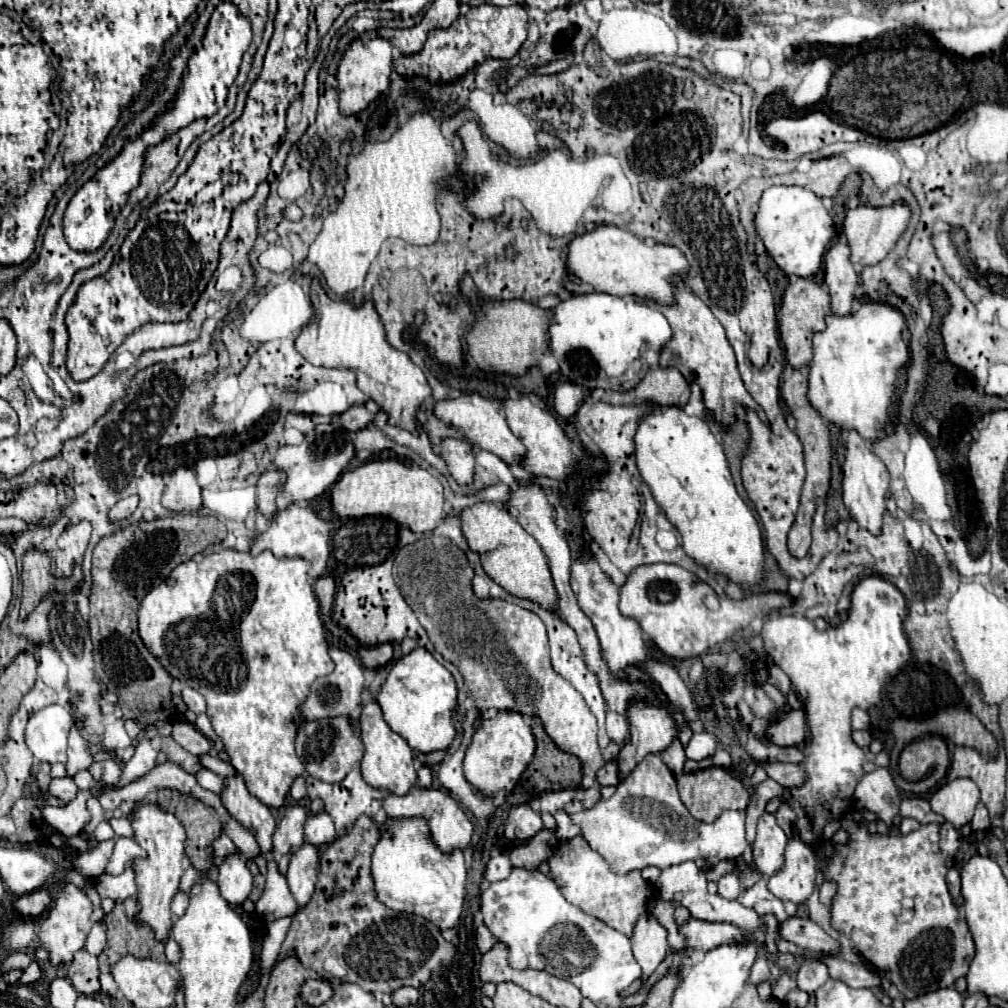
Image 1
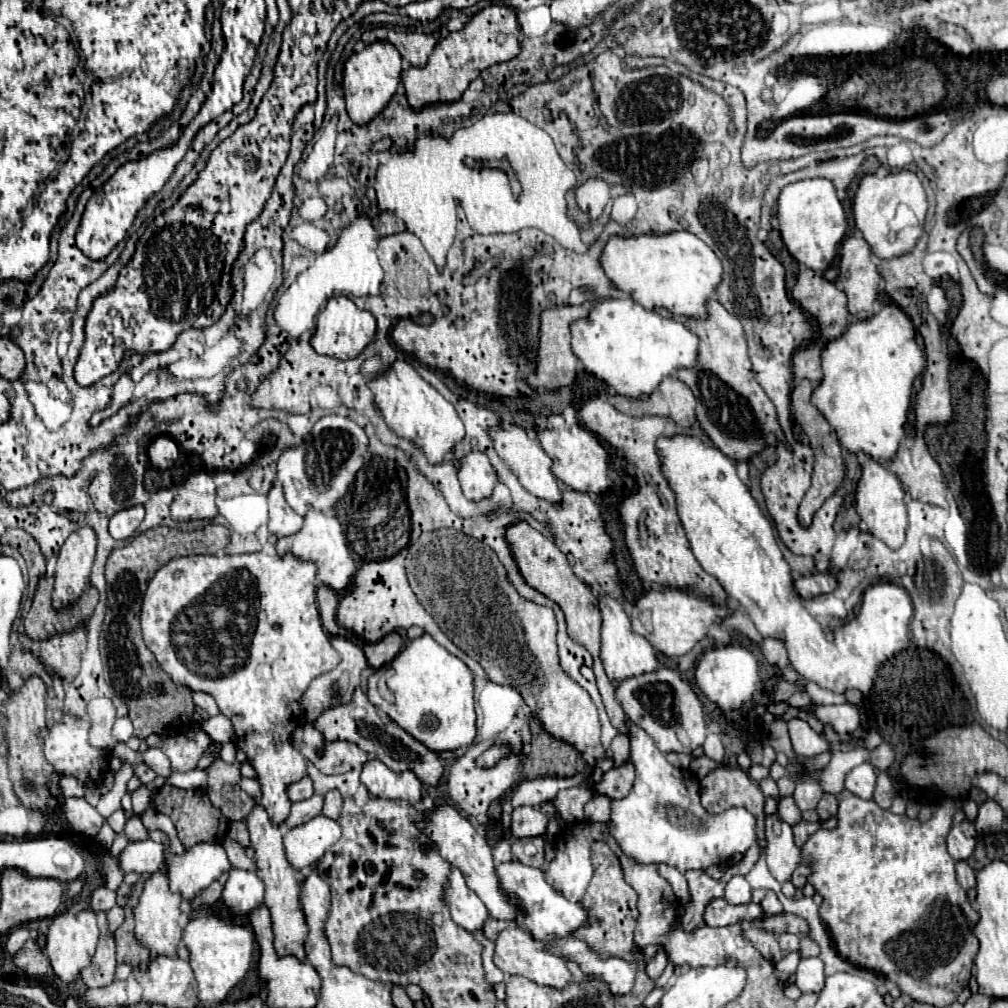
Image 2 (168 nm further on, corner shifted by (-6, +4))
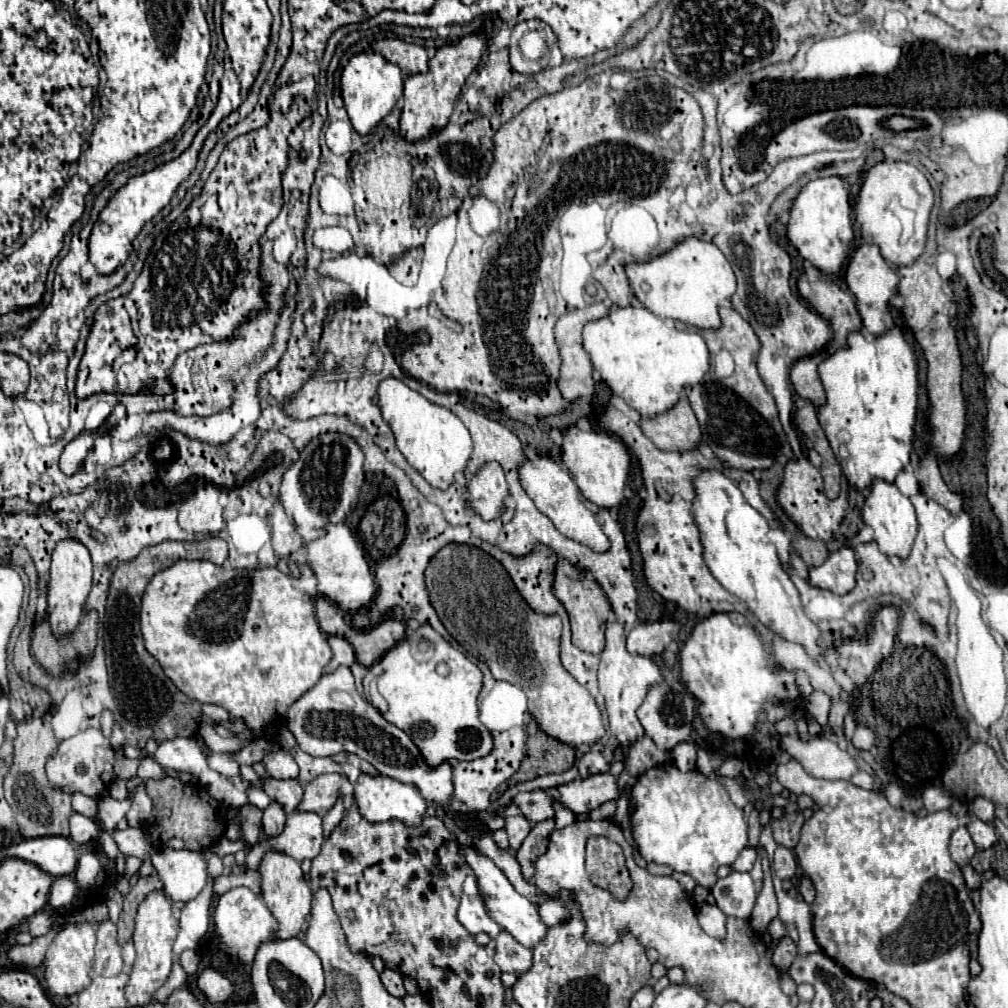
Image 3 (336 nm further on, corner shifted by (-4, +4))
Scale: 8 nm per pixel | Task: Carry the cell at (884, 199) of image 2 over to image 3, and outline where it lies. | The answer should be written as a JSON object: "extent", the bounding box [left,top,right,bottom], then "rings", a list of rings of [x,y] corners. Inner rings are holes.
{"extent":[855,161,935,267],"rings":[[[883,161],[871,167],[865,175],[857,205],[855,221],[861,227],[865,243],[881,247],[881,255],[895,267],[911,265],[927,245],[929,215],[935,203],[935,193],[927,177],[911,163]]]}

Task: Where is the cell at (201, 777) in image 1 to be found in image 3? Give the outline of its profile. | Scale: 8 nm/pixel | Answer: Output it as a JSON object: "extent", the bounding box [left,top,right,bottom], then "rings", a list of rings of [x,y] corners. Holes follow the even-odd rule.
{"extent":[247,785,271,811],"rings":[[[253,785],[249,787],[247,795],[249,795],[251,805],[255,805],[255,807],[257,807],[257,809],[261,809],[261,811],[265,811],[265,809],[267,809],[267,805],[271,803],[269,795],[267,795],[263,789],[257,789],[257,787],[253,787]]]}

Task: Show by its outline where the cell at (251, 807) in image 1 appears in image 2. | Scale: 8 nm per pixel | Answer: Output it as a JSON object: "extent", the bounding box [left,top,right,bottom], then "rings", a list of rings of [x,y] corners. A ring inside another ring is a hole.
{"extent":[245,803,307,961],"rings":[[[255,803],[255,807],[249,811],[245,817],[251,843],[255,849],[255,863],[257,863],[257,875],[265,883],[265,905],[271,911],[271,921],[273,921],[273,935],[275,935],[275,951],[279,957],[285,955],[295,955],[299,961],[305,959],[303,951],[303,941],[307,937],[307,925],[305,917],[301,911],[299,903],[299,885],[303,881],[303,873],[293,869],[289,861],[285,859],[285,849],[283,849],[283,829],[279,825],[273,825],[265,809]]]}

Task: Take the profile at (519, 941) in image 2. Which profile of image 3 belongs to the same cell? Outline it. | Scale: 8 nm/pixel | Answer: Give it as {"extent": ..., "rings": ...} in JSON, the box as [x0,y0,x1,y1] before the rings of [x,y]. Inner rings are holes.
{"extent":[495,931,533,973],"rings":[[[501,931],[495,939],[495,963],[507,973],[525,973],[533,965],[533,951],[523,947],[511,933]]]}

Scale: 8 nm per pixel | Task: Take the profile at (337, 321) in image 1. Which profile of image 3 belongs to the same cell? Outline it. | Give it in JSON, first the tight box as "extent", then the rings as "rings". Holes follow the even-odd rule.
{"extent":[379,379,471,489],"rings":[[[385,379],[379,385],[379,405],[385,421],[391,425],[397,447],[407,463],[435,489],[447,489],[455,483],[455,473],[467,469],[471,457],[471,435],[457,415],[449,409],[429,403],[423,395],[409,389],[399,379]]]}

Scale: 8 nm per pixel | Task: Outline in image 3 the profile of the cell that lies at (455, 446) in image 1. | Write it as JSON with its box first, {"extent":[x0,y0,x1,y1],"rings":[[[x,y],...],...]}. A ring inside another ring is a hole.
{"extent":[469,463,509,521],"rings":[[[499,463],[483,465],[469,481],[469,491],[471,491],[471,507],[485,521],[499,517],[505,509],[503,499],[509,495],[503,467]]]}

